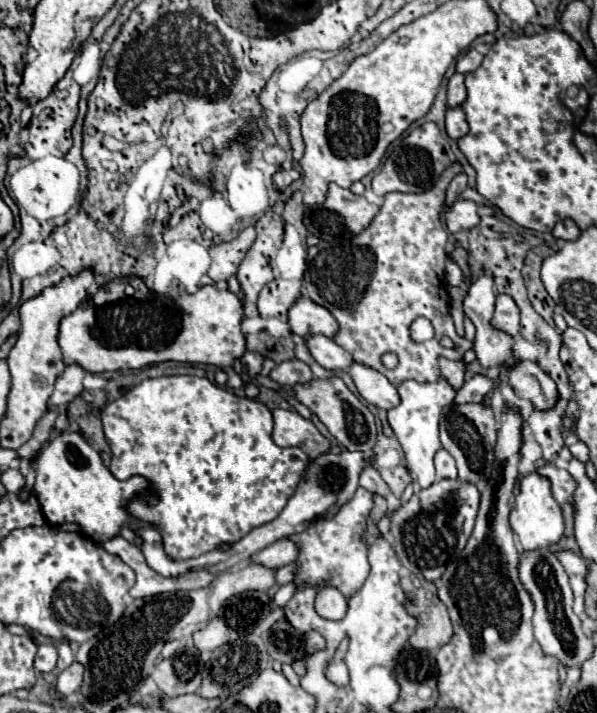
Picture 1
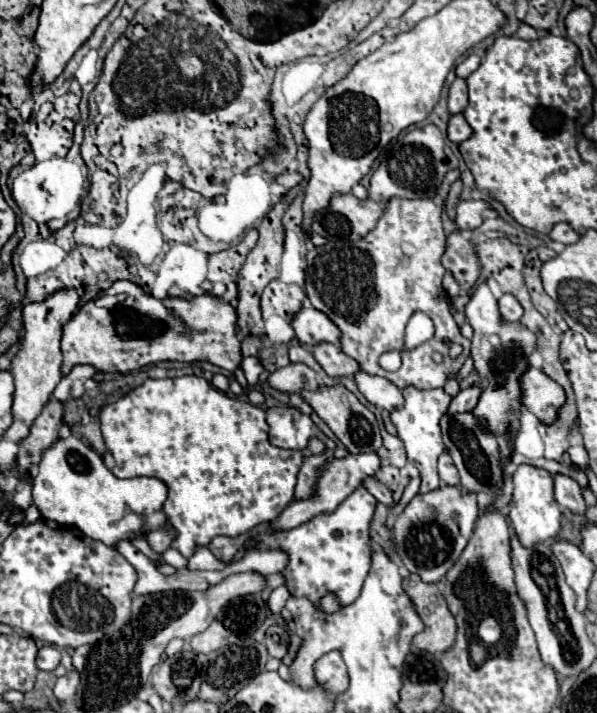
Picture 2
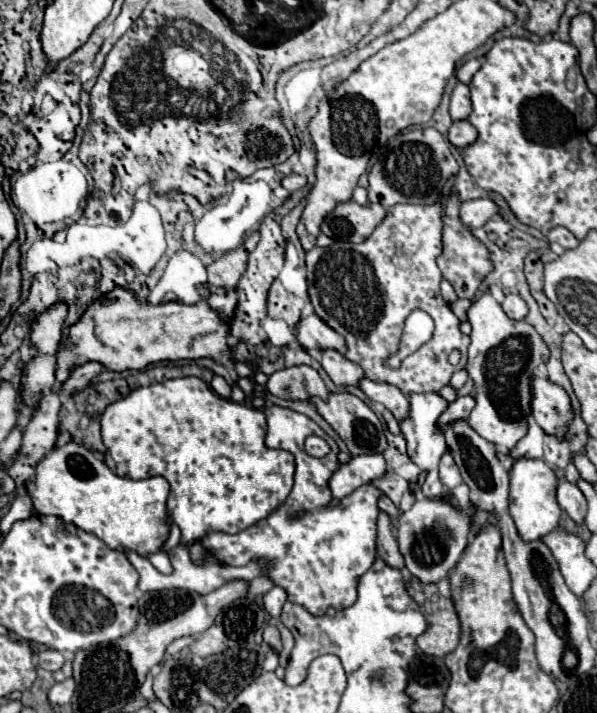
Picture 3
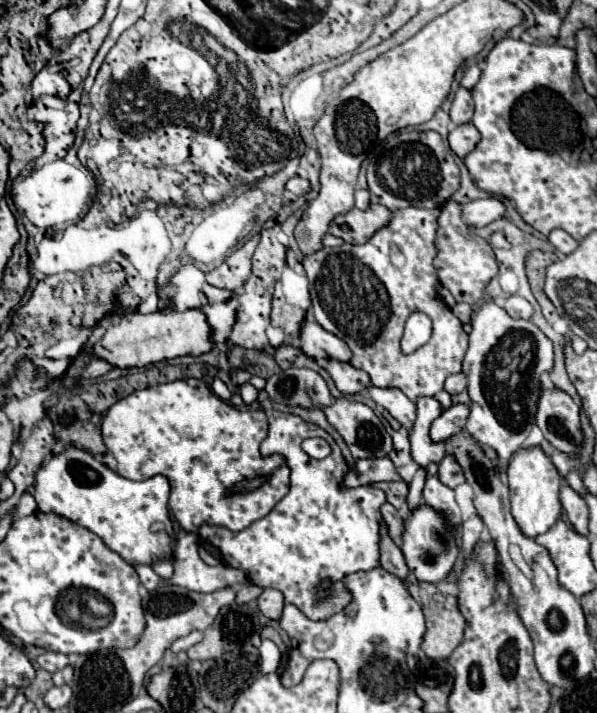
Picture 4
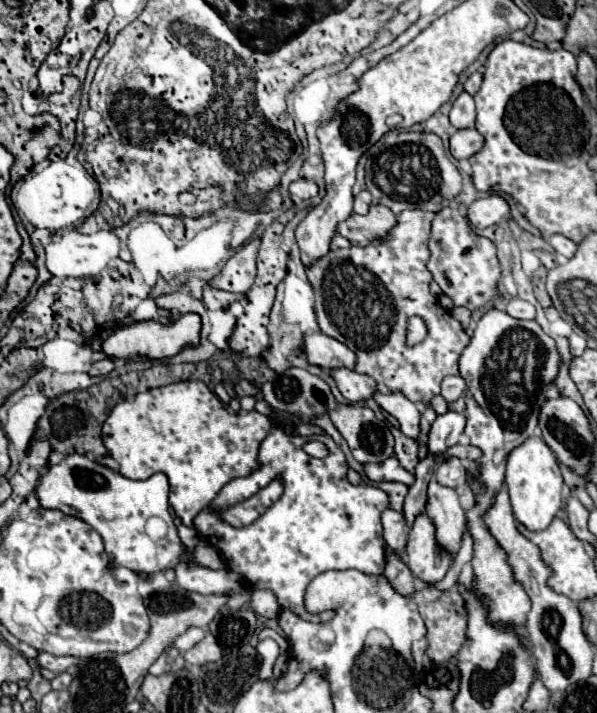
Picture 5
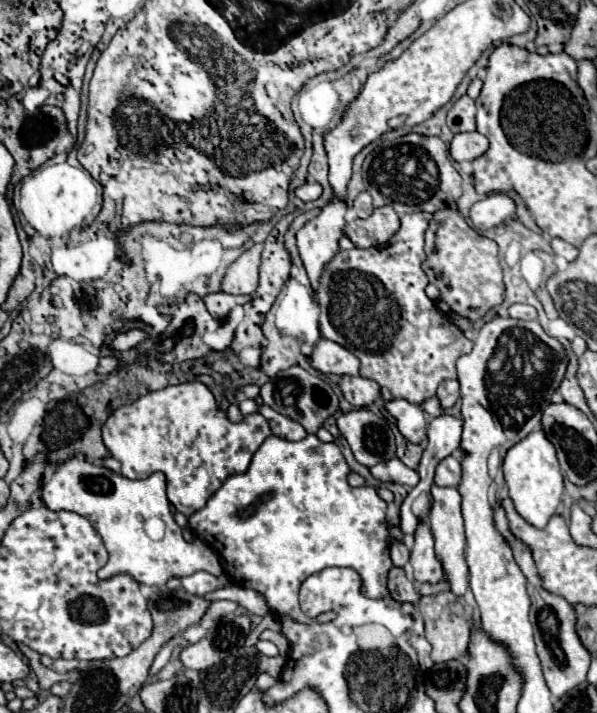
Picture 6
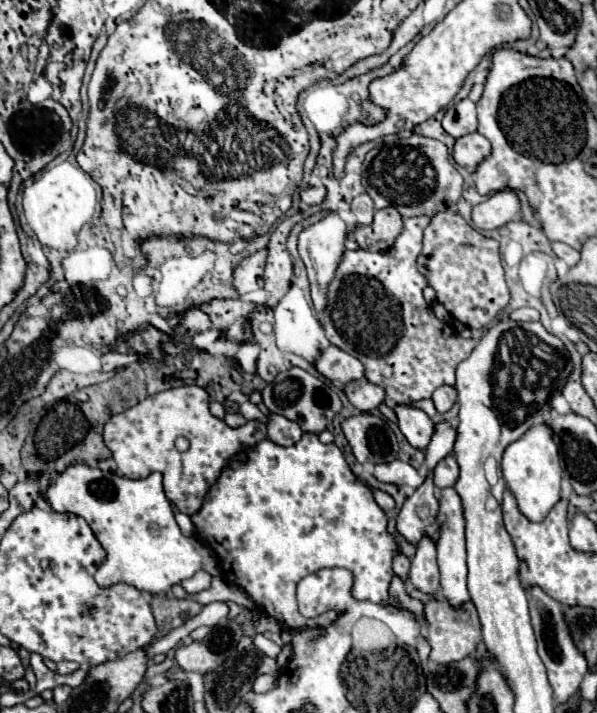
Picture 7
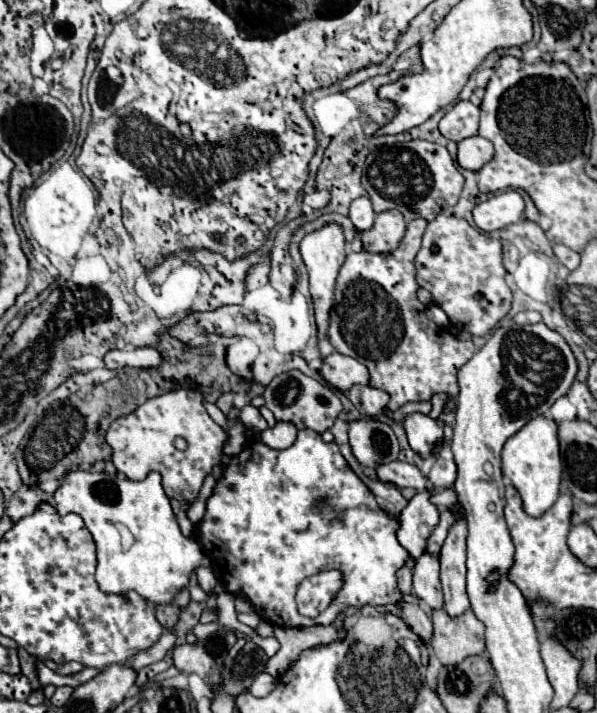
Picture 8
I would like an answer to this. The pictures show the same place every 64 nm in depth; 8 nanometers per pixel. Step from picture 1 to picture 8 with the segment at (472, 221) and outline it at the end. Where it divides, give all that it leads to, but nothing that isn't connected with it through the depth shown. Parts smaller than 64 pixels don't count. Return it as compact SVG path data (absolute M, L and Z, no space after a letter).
M506 190L474 208L474 222L480 230L492 232L524 218L524 198L516 190Z

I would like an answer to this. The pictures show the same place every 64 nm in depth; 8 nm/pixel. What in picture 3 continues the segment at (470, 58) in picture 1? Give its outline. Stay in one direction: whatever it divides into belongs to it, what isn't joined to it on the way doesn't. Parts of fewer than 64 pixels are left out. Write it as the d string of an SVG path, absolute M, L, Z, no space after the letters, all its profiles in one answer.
M468 60L468 62L464 62L464 64L460 66L460 70L456 72L456 76L458 76L460 82L470 84L470 80L474 78L474 74L476 74L478 70L480 70L480 62L478 62L478 60Z

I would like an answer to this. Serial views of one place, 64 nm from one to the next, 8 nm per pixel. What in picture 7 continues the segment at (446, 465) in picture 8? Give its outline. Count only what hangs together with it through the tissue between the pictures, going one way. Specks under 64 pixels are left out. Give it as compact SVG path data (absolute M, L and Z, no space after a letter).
M452 454L444 456L432 470L432 478L434 478L434 484L436 488L450 488L456 484L458 480L458 464L456 464L456 458Z

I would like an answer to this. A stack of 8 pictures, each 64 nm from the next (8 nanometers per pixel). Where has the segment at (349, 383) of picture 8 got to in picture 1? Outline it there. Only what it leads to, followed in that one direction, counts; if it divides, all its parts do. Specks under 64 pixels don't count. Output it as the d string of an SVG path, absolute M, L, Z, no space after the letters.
M308 298L296 300L296 304L288 312L288 318L290 330L300 338L310 338L314 334L334 338L334 334L338 332L338 324L332 314L318 304L312 304L312 300Z

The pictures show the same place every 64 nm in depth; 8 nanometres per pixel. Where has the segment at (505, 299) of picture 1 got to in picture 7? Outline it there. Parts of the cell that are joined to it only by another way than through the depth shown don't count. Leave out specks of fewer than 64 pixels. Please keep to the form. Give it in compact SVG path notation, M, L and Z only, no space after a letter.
M520 308L520 310L514 310L510 318L516 322L534 322L534 320L540 320L540 314L534 308Z

